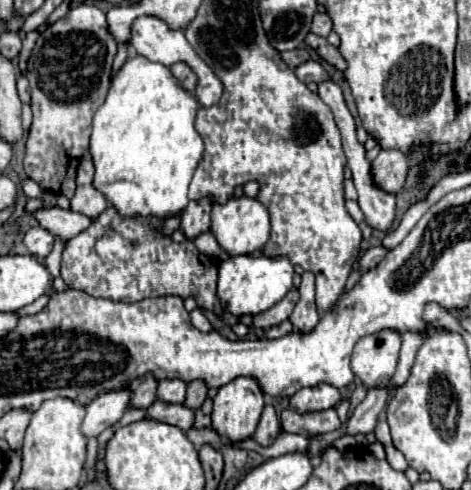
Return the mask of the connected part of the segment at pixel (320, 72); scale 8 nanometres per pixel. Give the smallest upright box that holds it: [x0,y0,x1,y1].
[294,61,328,83]

